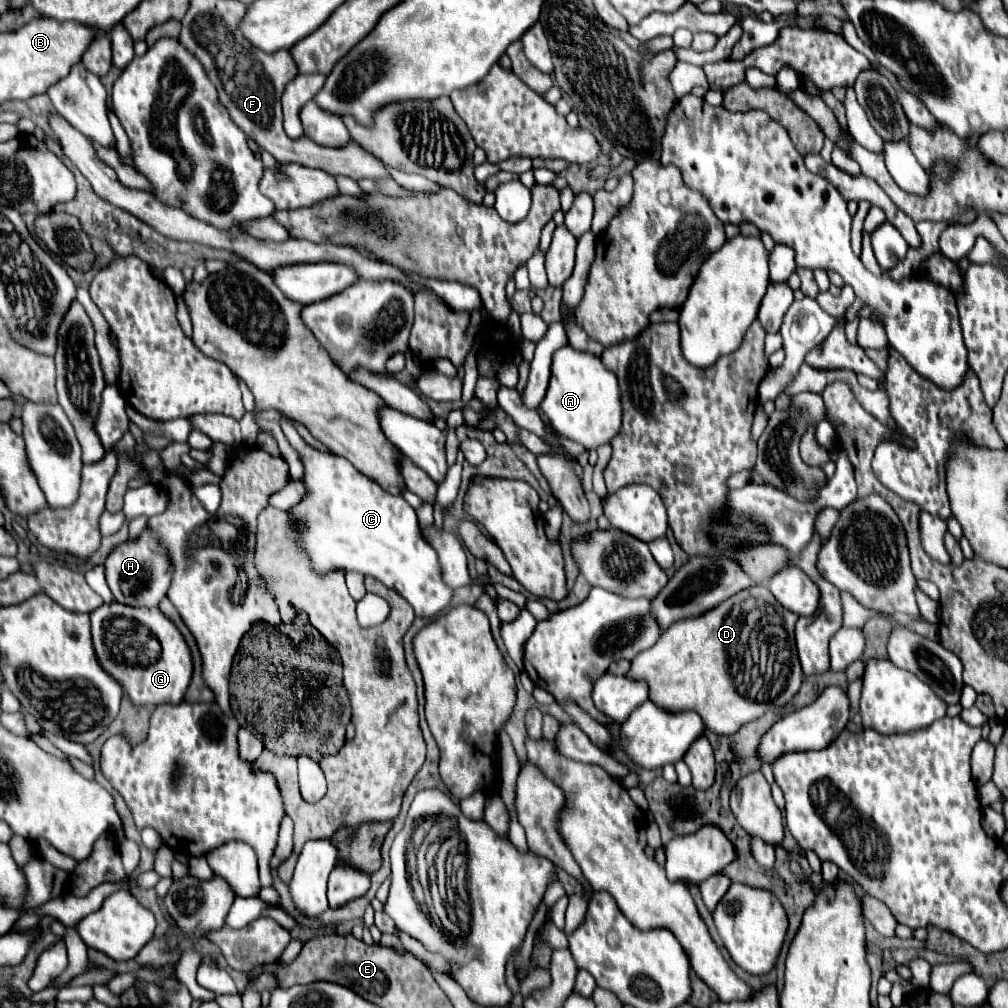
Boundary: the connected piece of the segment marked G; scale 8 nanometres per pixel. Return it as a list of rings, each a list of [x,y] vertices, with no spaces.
[[[114,601],[110,605],[102,605],[96,611],[92,611],[90,619],[92,619],[92,639],[94,639],[98,661],[102,661],[102,667],[110,675],[114,675],[118,683],[122,683],[124,691],[130,695],[130,699],[134,699],[134,705],[146,705],[154,709],[162,703],[180,703],[184,699],[194,669],[192,655],[178,627],[158,607],[150,607],[150,609],[130,607]]]

